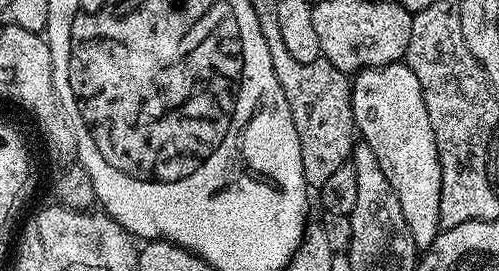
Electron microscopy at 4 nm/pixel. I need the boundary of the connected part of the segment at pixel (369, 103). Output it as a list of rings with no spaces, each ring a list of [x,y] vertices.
[[[401,61],[355,72],[352,79],[352,108],[359,138],[374,149],[378,165],[382,165],[382,173],[386,173],[386,181],[390,181],[390,189],[394,189],[394,197],[398,197],[402,205],[402,217],[406,217],[406,225],[410,225],[414,245],[418,249],[426,249],[442,230],[438,221],[438,201],[442,201],[442,165],[438,161],[438,145],[434,141],[434,129],[430,129],[430,113],[426,113],[422,85],[418,85],[414,69]]]

